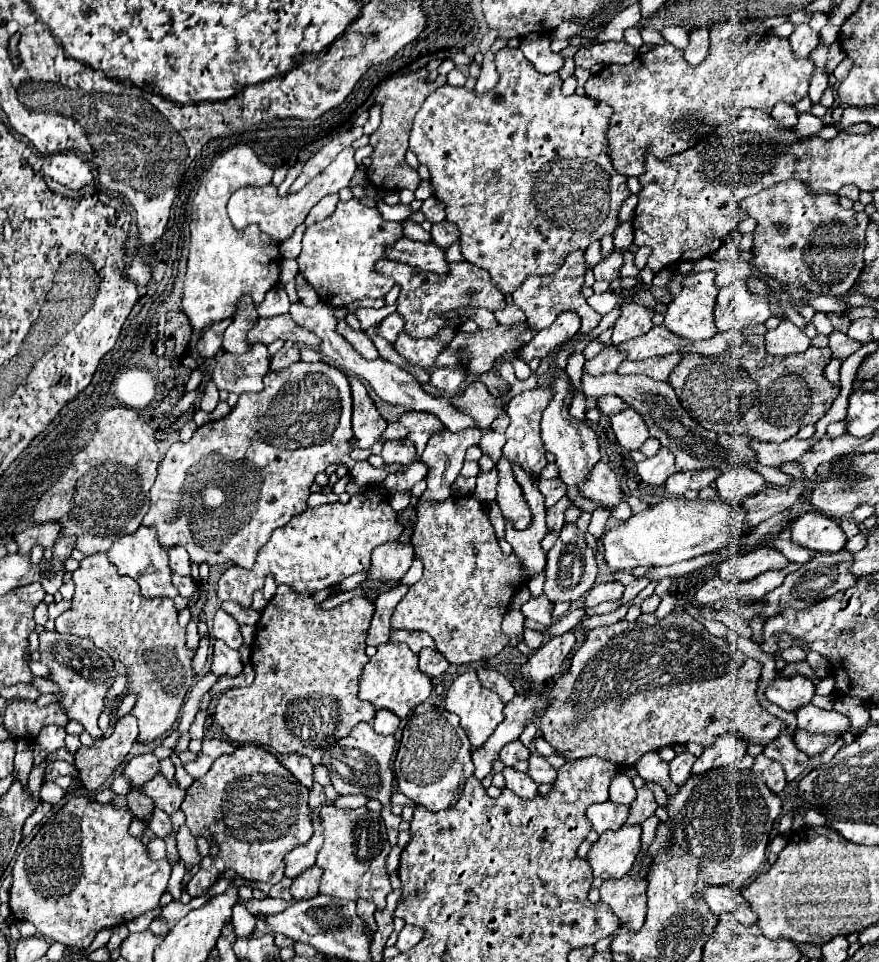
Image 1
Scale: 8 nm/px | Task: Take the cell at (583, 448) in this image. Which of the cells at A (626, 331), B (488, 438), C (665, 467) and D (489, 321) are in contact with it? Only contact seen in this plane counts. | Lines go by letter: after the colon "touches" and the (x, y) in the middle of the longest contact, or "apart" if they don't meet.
A: apart
B: apart
C: apart
D: apart

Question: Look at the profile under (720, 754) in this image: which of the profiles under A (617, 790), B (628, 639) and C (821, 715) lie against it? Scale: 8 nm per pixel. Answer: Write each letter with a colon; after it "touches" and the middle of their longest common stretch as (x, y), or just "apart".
A: apart
B: touches (725, 734)
C: apart

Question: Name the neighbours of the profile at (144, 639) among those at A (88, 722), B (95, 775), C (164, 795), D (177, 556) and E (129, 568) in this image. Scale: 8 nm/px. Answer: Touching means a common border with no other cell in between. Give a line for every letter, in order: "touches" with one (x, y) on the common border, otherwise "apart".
A: touches (91, 641)
B: touches (137, 723)
C: apart
D: apart
E: touches (134, 580)

